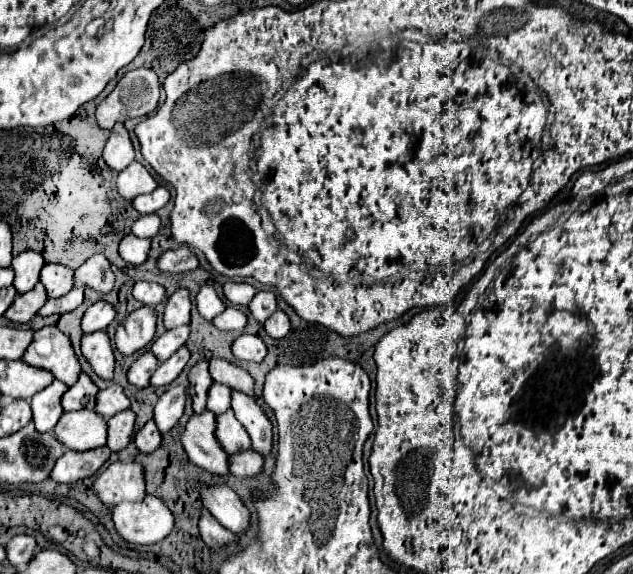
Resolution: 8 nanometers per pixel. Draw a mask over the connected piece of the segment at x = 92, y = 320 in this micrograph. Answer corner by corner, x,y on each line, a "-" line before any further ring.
95,302
93,306
89,306
85,310
83,320
81,320
81,330
83,330
83,334
105,330
113,318
115,318
115,310
111,304

